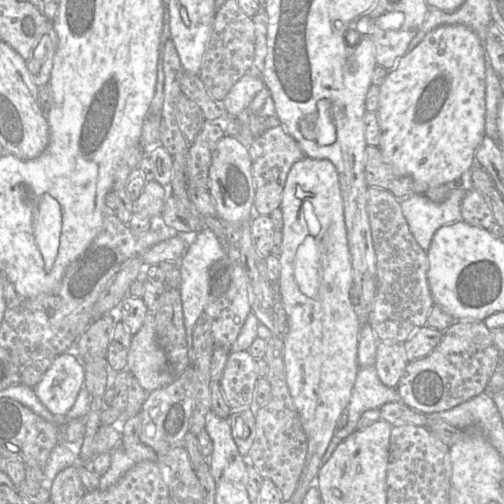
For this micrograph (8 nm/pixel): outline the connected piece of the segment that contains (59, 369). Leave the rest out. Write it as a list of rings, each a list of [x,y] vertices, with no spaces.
[[[63,353],[55,357],[34,391],[51,413],[63,415],[74,405],[84,380],[84,365]]]

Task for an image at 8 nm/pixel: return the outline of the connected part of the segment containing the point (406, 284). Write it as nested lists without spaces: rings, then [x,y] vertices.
[[[368,187],[367,213],[376,255],[376,295],[368,323],[379,342],[404,343],[417,329],[426,325],[434,305],[427,279],[427,251],[414,239],[402,214],[400,201],[388,190]]]

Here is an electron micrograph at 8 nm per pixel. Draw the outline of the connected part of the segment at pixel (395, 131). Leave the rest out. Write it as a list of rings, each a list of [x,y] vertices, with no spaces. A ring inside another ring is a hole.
[[[460,24],[442,25],[429,32],[423,40],[411,51],[402,56],[395,69],[389,72],[384,82],[380,86],[379,103],[376,114],[381,131],[379,148],[387,163],[391,165],[395,173],[412,177],[417,182],[436,187],[442,184],[459,183],[464,179],[471,169],[476,165],[475,154],[483,137],[485,136],[485,88],[486,70],[484,61],[484,51],[478,35]]]

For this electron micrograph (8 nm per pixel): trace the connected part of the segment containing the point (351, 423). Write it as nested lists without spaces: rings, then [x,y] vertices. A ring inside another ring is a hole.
[[[375,365],[359,367],[351,400],[346,409],[347,424],[336,430],[322,457],[321,465],[329,460],[342,441],[357,430],[357,423],[365,411],[380,409],[386,403],[400,401],[397,389],[387,387],[382,383]]]

